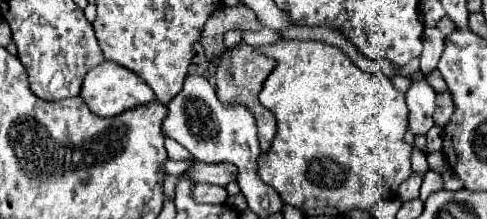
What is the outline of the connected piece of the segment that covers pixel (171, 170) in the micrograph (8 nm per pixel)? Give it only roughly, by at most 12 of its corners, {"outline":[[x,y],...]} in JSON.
{"outline":[[166,160],[166,174],[184,174],[194,164],[188,160]]}

